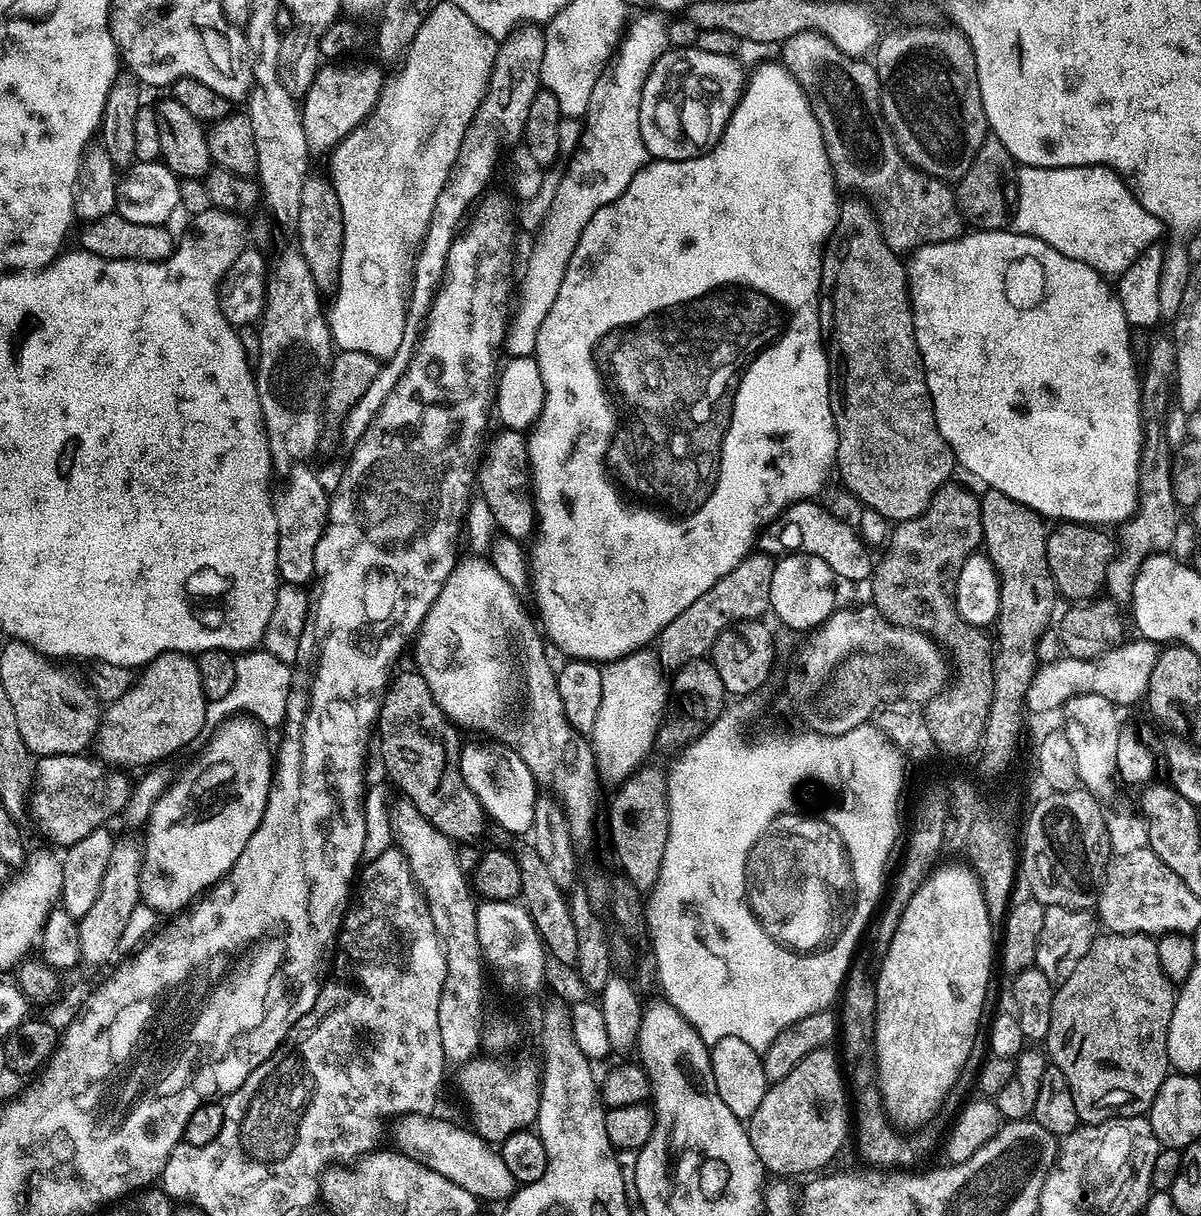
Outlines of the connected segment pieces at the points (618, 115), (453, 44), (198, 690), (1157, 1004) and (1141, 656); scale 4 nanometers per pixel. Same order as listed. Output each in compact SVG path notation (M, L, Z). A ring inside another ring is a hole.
M656 10L647 14L649 16L640 16L627 25L614 55L594 83L586 115L588 125L580 136L576 153L567 157L565 176L558 183L550 210L539 225L540 233L524 264L520 301L517 304L515 301L506 329L509 357L535 353L538 326L542 326L546 314L550 314L550 306L554 306L554 298L558 298L558 286L562 286L566 266L574 254L574 246L578 246L578 238L582 238L582 230L586 230L586 222L590 222L602 206L617 200L626 186L630 186L634 174L649 163L650 157L642 142L640 129L642 90L652 64L658 62L660 55L669 51L669 47L665 17Z
M437 2L433 8L428 9L426 15L420 20L420 28L416 31L414 42L408 48L406 57L402 62L404 69L393 81L391 79L384 84L376 107L369 113L367 119L359 127L353 128L331 150L332 174L330 173L330 181L333 189L337 192L340 213L344 219L344 245L342 246L340 283L334 292L336 301L333 302L332 308L330 304L330 327L337 349L346 352L365 352L377 358L387 358L394 354L399 342L402 341L406 311L406 285L410 280L410 257L428 232L428 223L430 222L430 214L434 210L434 202L438 198L438 194L442 194L442 186L448 180L448 172L458 158L458 146L462 146L462 138L486 94L488 89L487 75L494 68L497 47L497 40L490 38L490 34L486 34L478 26L474 26L474 22L470 22L470 18L466 18L466 14L462 14L462 10L458 10L458 6L454 6L451 2ZM448 108L452 108L452 112L456 112L456 132L428 132L428 112L432 112L432 120L444 120L444 116L448 116Z
M163 652L158 658L154 658L149 664L143 665L139 669L138 678L133 679L130 690L126 690L126 694L122 694L122 698L118 698L112 704L107 705L103 709L100 725L96 727L96 738L94 741L94 749L96 748L95 755L99 757L105 765L111 766L116 770L128 770L124 768L140 768L139 770L147 769L149 766L167 761L167 756L175 754L179 748L195 745L195 739L198 737L199 731L202 730L203 722L206 721L206 708L208 699L204 696L202 690L202 678L198 674L198 666L195 659L186 652Z
M1142 932L1097 935L1086 950L1086 958L1074 966L1074 974L1053 991L1046 1055L1066 1074L1081 1125L1105 1124L1117 1116L1144 1116L1151 1109L1162 1082L1170 1075L1168 1031L1176 993L1162 970L1162 962L1158 962L1156 940Z
M1135 638L1125 641L1106 654L1094 659L1074 659L1063 656L1059 660L1043 665L1032 680L1028 691L1027 705L1038 712L1057 711L1073 696L1098 695L1106 698L1115 706L1126 706L1147 695L1150 673L1157 661L1159 647L1152 640Z

